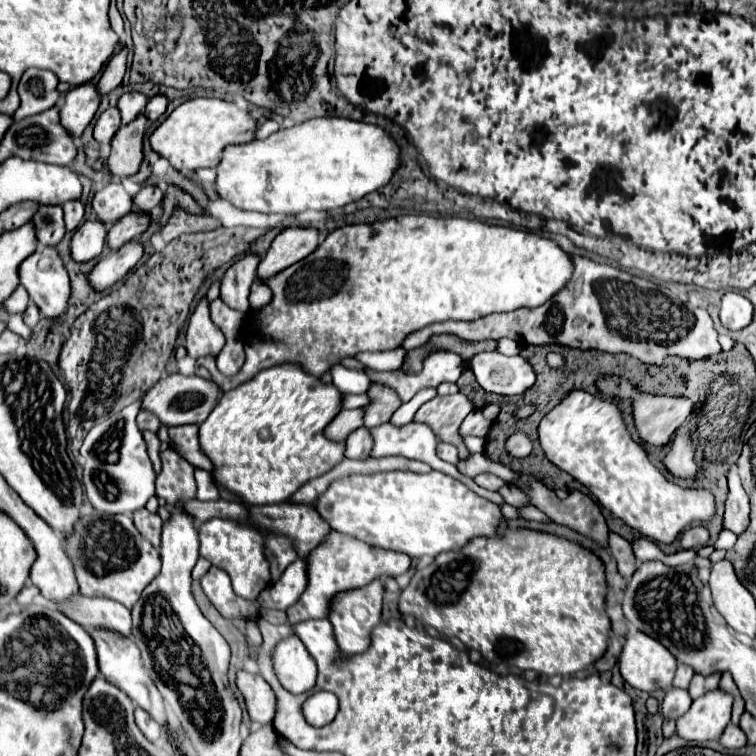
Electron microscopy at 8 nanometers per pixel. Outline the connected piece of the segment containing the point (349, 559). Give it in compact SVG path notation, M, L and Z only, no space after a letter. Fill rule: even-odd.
M330 530L328 538L308 554L308 586L304 594L298 598L296 604L292 604L288 614L288 624L296 626L296 622L304 620L316 620L326 618L332 598L342 590L352 590L366 586L374 578L382 576L400 576L410 568L410 558L406 554L394 552L394 550L380 550L378 546L368 546L366 542L360 542L358 538L348 538L348 534L340 534L336 530Z

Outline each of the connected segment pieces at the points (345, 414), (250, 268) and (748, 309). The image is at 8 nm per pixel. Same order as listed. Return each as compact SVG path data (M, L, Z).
M340 410L340 414L336 414L336 418L332 418L332 422L324 428L324 436L340 442L344 440L350 432L358 430L362 426L362 410Z
M248 252L244 258L240 258L238 262L234 262L224 278L222 278L222 292L220 298L234 310L238 312L248 312L250 304L248 304L248 294L250 294L250 286L256 280L256 268L258 268L260 256Z
M726 292L720 304L720 320L728 330L742 330L752 322L752 302L740 292Z

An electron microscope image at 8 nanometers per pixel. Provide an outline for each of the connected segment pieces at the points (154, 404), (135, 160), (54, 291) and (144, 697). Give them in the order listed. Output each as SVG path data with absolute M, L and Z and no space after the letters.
M168 374L166 378L158 380L144 396L142 408L154 412L162 424L166 426L182 426L182 424L202 424L212 408L220 400L220 388L212 380L200 376L184 376L184 374Z
M140 114L128 126L122 126L112 138L112 152L106 160L106 168L114 178L132 176L138 172L144 154L142 154L142 138L146 130L146 118Z
M42 248L30 254L18 270L20 284L26 288L42 316L58 318L68 308L70 278L56 248Z
M94 628L94 630L90 630L90 634L92 634L92 640L96 644L100 674L108 682L112 682L114 686L124 690L136 706L146 710L156 722L160 722L162 728L166 728L168 726L168 714L166 714L164 700L162 700L160 692L156 690L156 684L152 682L152 678L148 678L148 674L146 674L146 670L142 666L140 650L134 646L134 642L128 636L122 636L118 632L114 632L114 630L108 630L108 628Z

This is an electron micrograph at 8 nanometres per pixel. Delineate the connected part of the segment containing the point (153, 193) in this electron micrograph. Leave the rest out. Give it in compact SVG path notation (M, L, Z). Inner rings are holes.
M144 186L144 188L136 194L136 198L134 198L136 212L148 214L154 206L158 206L158 204L162 202L162 198L164 198L164 194L162 194L160 188L156 188L156 186Z

